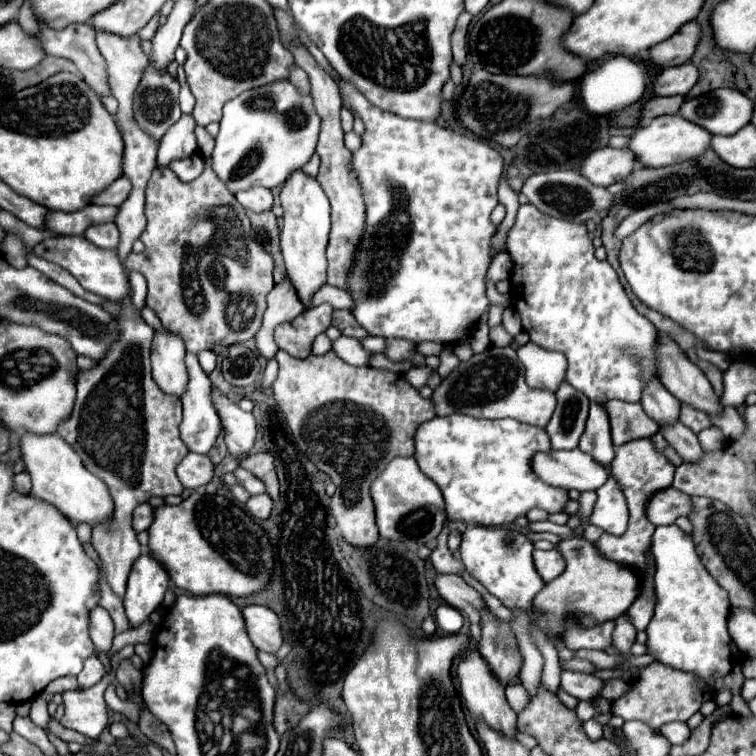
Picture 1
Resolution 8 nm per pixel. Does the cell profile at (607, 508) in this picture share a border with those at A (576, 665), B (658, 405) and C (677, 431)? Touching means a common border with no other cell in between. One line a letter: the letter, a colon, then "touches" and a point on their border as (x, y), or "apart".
A: apart
B: apart
C: apart

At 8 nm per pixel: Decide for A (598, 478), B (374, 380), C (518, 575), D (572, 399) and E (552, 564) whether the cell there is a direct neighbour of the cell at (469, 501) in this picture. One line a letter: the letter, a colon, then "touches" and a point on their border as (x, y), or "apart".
A: touches (539, 477)
B: touches (415, 431)
C: touches (483, 525)
D: touches (548, 438)
E: apart

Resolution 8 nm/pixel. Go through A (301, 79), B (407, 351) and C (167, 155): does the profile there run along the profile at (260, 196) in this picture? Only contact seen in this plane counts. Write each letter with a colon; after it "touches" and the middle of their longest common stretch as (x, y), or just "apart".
A: apart
B: apart
C: apart

